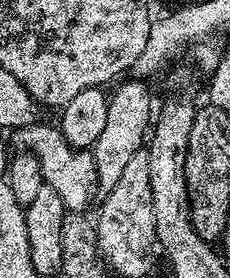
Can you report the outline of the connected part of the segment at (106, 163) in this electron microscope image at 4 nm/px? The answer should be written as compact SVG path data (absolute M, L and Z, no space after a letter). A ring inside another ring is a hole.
M130 77L122 82L117 84L119 87L115 92L112 91L109 94L108 121L104 124L104 130L100 132L100 137L96 137L92 148L96 173L98 174L97 190L102 193L114 188L116 181L120 181L124 169L128 166L128 160L137 151L143 150L148 139L148 128L152 123L150 91L142 84L145 82L138 77ZM126 81L127 83L122 83Z

